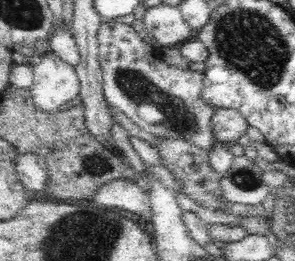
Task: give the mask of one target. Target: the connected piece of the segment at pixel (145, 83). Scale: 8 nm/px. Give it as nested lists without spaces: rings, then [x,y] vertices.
[[[116,20],[101,23],[98,42],[102,88],[108,104],[119,108],[131,122],[155,137],[180,136],[207,152],[221,144],[211,128],[217,108],[202,102],[201,89],[205,87],[203,72],[177,69],[167,64],[155,53],[155,47],[147,45],[139,37],[132,25]]]

